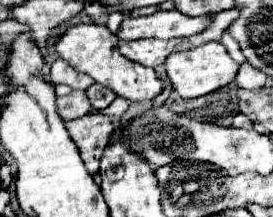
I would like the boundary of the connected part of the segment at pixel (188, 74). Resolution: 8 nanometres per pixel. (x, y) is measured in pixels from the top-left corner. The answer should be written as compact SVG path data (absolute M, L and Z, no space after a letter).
M217 41L203 43L203 45L199 45L199 47L191 49L191 51L171 53L163 65L165 65L167 77L171 81L171 87L183 99L201 97L201 95L207 95L207 93L211 93L211 91L215 91L219 87L229 85L235 79L235 73L239 69L239 65L229 57L227 49L221 43L217 43Z

